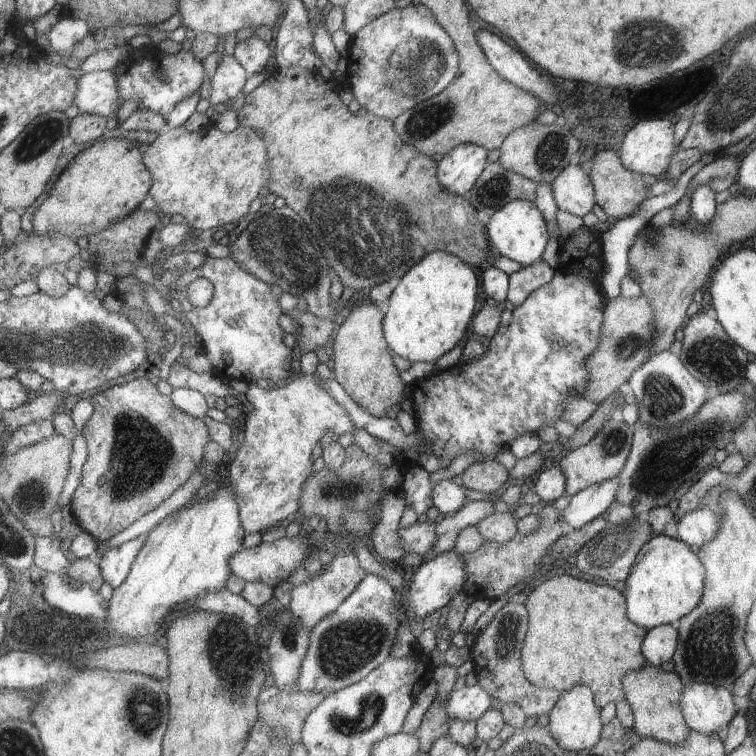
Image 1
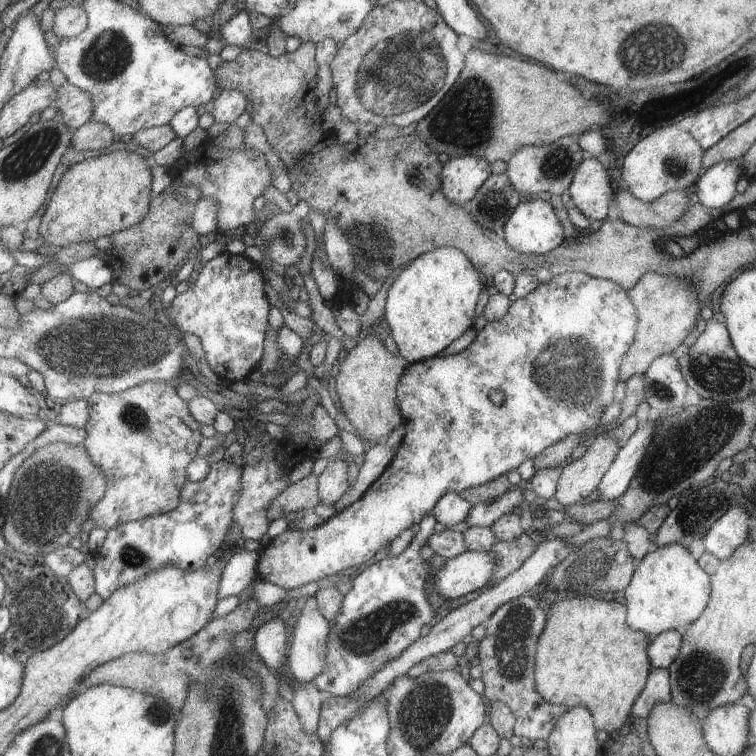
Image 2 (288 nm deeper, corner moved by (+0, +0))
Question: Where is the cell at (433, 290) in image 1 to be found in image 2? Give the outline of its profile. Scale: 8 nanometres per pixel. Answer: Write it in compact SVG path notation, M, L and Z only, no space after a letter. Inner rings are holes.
M435 248L435 250L419 256L419 260L411 262L405 268L405 272L401 272L397 282L391 284L387 312L383 316L387 320L387 324L391 326L391 334L401 352L401 358L411 362L411 366L433 360L449 344L453 344L457 338L461 338L467 330L473 330L477 324L477 306L479 306L481 292L483 292L483 284L481 284L479 270L473 266L471 258L467 258L467 254L463 254L457 248Z

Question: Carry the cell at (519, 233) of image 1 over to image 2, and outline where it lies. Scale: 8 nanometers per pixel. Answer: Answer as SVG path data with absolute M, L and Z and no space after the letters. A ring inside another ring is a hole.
M527 198L523 200L511 218L505 224L505 240L507 244L519 252L519 254L531 254L531 256L545 256L559 246L563 246L565 236L563 236L563 226L559 222L559 216L555 214L555 208L547 198Z

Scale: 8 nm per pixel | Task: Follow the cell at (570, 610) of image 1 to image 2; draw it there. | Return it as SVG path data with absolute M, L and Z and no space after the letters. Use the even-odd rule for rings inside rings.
M591 594L575 596L575 598L557 598L549 602L549 620L543 636L539 638L539 652L535 652L535 684L537 692L543 700L551 704L561 704L565 708L587 706L591 714L595 714L597 730L605 730L609 734L627 728L631 722L631 706L637 696L647 688L651 680L651 672L655 666L649 658L651 638L645 632L633 630L629 626L627 606L615 600L599 600Z

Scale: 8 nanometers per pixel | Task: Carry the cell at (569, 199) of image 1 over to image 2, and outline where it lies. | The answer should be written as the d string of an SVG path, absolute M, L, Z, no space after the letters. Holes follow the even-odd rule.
M585 160L569 188L569 198L575 208L587 220L599 224L607 220L611 202L615 202L615 182L607 170L599 160Z

